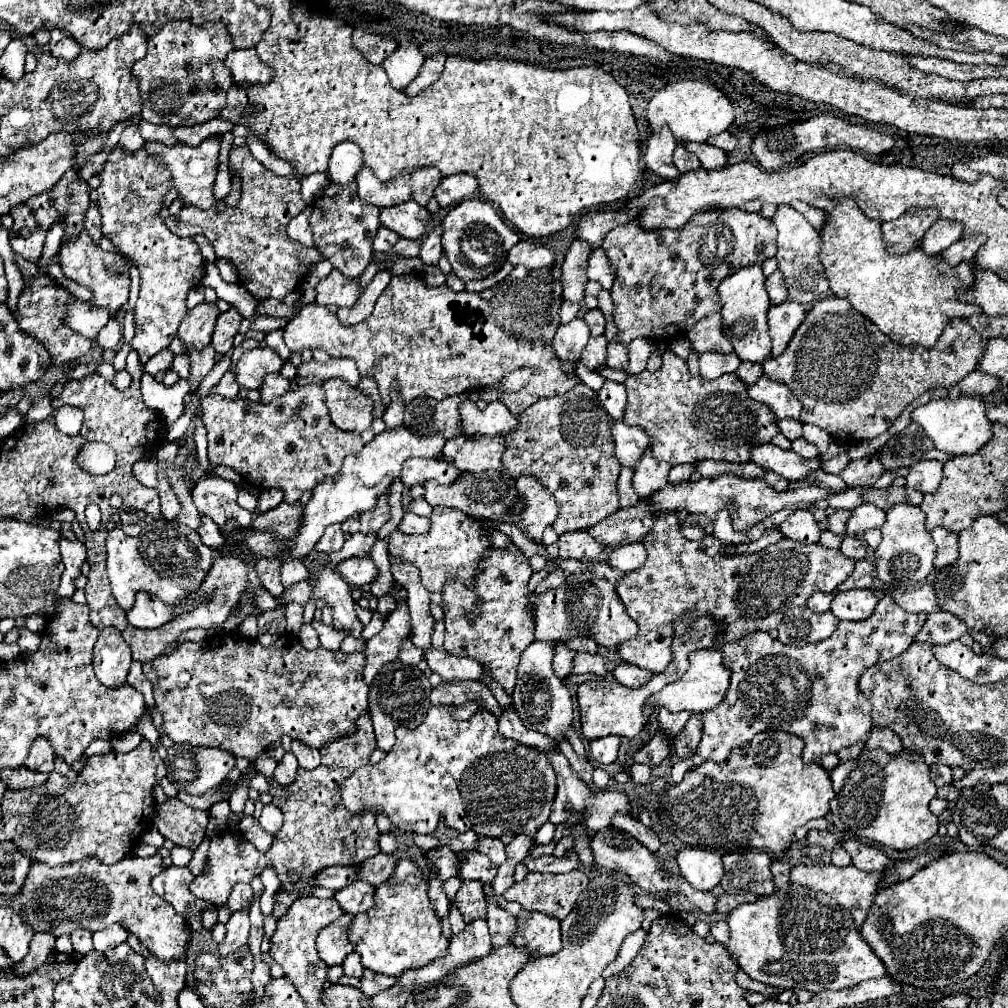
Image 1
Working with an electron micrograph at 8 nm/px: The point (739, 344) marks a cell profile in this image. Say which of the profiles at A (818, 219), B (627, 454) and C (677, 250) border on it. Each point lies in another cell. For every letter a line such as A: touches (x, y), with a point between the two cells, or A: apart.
A: apart
B: apart
C: touches (727, 277)

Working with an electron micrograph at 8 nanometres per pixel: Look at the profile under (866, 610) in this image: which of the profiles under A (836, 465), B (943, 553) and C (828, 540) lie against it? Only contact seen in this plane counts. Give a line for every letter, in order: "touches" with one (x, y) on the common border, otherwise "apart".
A: apart
B: apart
C: apart

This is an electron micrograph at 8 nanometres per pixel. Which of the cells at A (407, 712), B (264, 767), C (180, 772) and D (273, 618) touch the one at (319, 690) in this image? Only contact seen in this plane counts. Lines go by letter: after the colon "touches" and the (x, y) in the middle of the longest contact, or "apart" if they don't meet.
A: touches (367, 698)
B: touches (259, 755)
C: touches (207, 746)
D: touches (271, 643)

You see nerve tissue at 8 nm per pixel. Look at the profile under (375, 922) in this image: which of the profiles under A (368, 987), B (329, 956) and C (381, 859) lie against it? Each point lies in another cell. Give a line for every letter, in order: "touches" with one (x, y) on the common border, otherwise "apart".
A: touches (380, 973)
B: touches (347, 934)
C: touches (389, 877)

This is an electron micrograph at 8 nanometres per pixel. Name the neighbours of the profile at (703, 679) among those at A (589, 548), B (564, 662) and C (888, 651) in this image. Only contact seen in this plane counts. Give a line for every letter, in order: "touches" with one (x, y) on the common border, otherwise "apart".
A: apart
B: apart
C: touches (728, 684)

